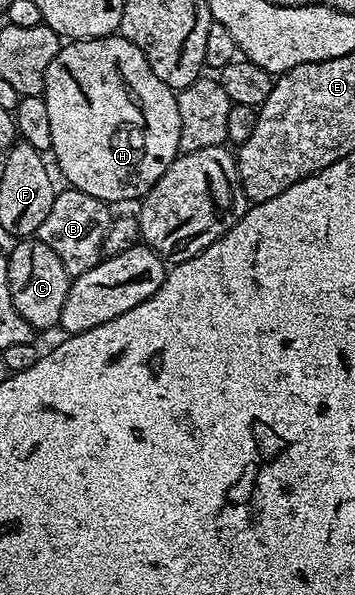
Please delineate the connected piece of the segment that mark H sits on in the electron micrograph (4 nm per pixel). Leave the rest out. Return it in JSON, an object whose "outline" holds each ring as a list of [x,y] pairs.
{"outline":[[[91,37],[89,41],[61,44],[58,55],[46,67],[42,96],[50,115],[51,156],[56,156],[56,165],[68,180],[65,182],[86,195],[94,195],[94,199],[139,202],[180,153],[182,119],[178,119],[176,93],[154,75],[146,55],[124,37]]]}

